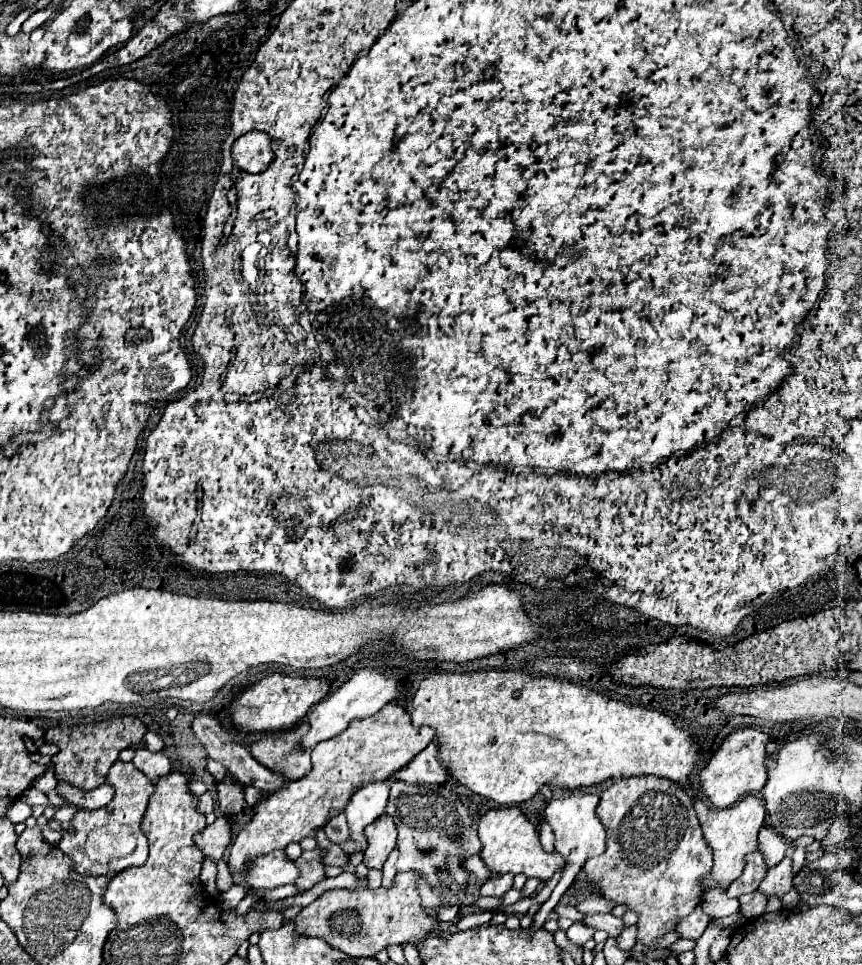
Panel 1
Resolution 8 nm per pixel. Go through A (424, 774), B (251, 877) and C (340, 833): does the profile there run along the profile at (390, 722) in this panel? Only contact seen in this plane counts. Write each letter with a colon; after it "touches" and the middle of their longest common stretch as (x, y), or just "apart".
A: touches (409, 761)
B: touches (259, 856)
C: touches (331, 818)

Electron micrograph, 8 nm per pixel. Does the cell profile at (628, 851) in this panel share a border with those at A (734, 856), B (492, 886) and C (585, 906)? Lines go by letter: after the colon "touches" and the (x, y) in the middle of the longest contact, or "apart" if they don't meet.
A: touches (704, 842)
B: apart
C: touches (606, 897)

